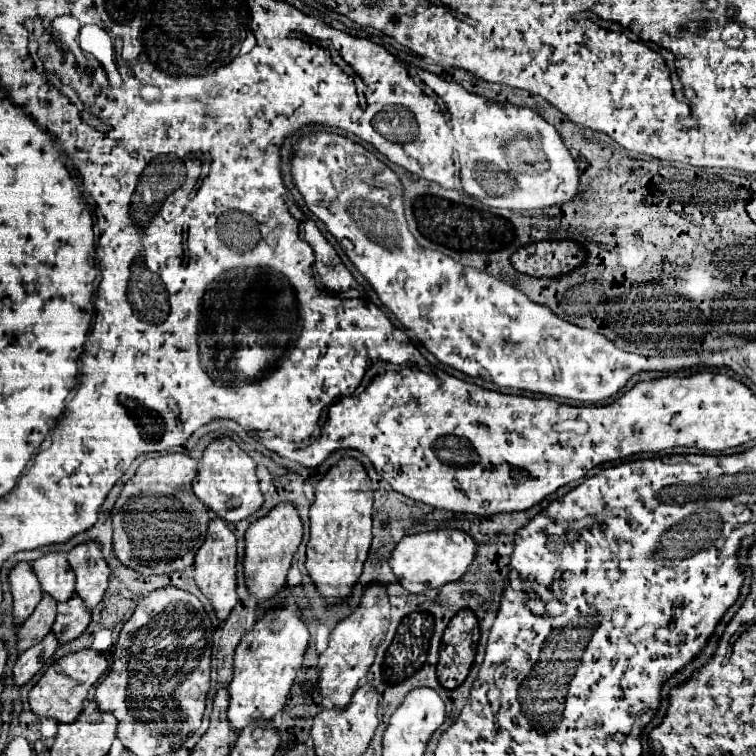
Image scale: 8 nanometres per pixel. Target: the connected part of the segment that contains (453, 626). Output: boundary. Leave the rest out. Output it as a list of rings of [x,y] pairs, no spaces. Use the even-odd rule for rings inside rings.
[[[470,609],[458,611],[442,635],[444,645],[440,645],[440,657],[438,657],[438,665],[436,665],[438,681],[444,689],[456,689],[458,685],[462,685],[462,681],[466,679],[466,675],[474,663],[478,639],[480,639],[480,629],[478,629],[478,619],[474,617],[474,613]]]

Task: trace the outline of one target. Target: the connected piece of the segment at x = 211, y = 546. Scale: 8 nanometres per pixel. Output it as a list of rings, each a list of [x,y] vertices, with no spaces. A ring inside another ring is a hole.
[[[222,519],[210,521],[208,537],[194,559],[194,581],[198,589],[206,595],[206,599],[212,603],[218,621],[224,623],[232,607],[236,605],[238,597],[236,597],[236,537]]]

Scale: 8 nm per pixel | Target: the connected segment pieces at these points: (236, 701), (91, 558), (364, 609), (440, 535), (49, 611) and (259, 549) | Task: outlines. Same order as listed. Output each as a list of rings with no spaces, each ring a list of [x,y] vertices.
[[[294,603],[276,611],[268,611],[254,625],[254,629],[242,637],[234,655],[234,677],[228,683],[228,721],[234,733],[240,733],[252,719],[272,721],[276,713],[284,709],[288,691],[296,679],[298,669],[302,667],[308,639],[310,633],[302,623]]]
[[[94,541],[76,545],[66,559],[76,573],[76,595],[84,601],[86,609],[92,611],[104,597],[110,575],[110,569],[102,559],[100,545]]]
[[[374,583],[374,585],[366,587],[356,611],[350,617],[342,619],[332,629],[328,649],[318,659],[318,669],[320,669],[318,693],[322,697],[328,697],[336,709],[344,709],[350,705],[350,699],[352,699],[354,691],[358,689],[360,679],[368,673],[368,669],[374,663],[378,645],[384,641],[388,621],[390,621],[390,603],[388,603],[388,595],[386,595],[386,587]]]
[[[438,529],[438,531],[402,537],[390,553],[390,567],[398,583],[408,593],[422,593],[428,589],[442,587],[444,583],[458,581],[472,563],[474,553],[476,553],[476,543],[464,531]]]
[[[42,597],[36,611],[18,629],[18,643],[16,643],[18,653],[34,647],[50,633],[50,625],[54,623],[54,613],[56,613],[54,601],[50,601],[50,597]]]
[[[280,503],[266,517],[252,523],[246,531],[246,551],[244,551],[244,581],[250,591],[260,601],[274,597],[286,583],[286,575],[292,557],[302,541],[302,521],[298,511],[290,503]]]

